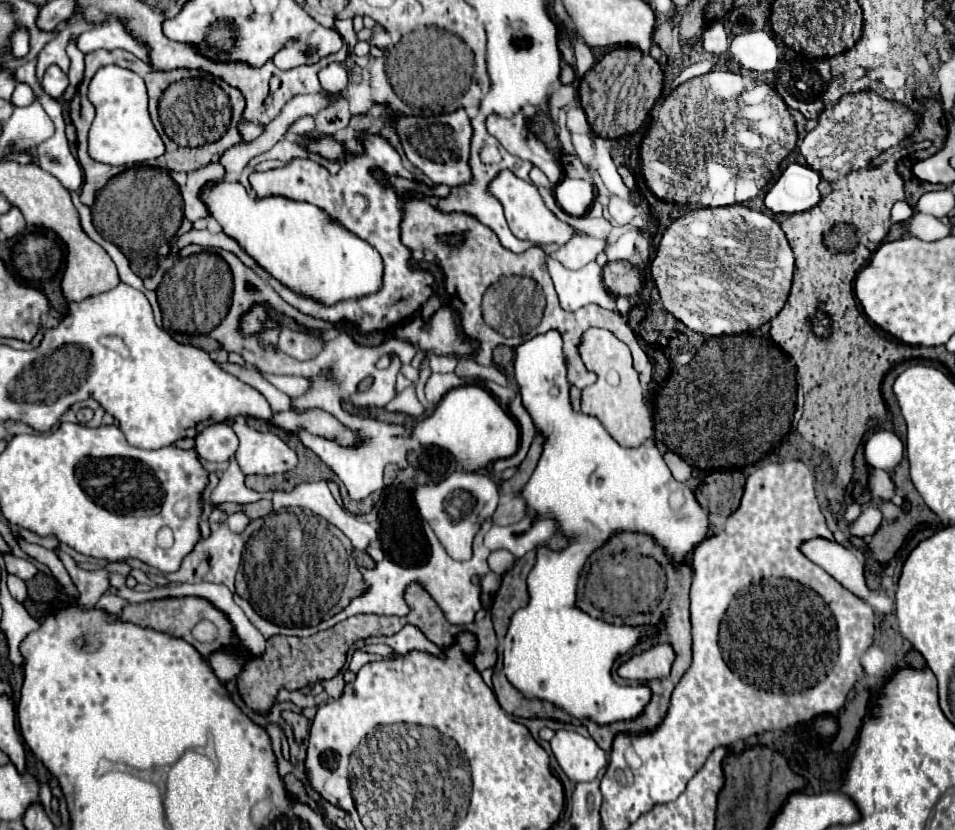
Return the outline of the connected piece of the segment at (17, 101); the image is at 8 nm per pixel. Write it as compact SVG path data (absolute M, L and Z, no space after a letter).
M17 81L15 93L13 93L13 97L11 97L11 103L13 103L15 107L27 107L27 105L31 105L33 101L35 101L35 95L33 95L31 87Z

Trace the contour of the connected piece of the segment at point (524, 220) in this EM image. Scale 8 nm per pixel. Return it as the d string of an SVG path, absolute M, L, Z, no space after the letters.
M503 171L499 173L499 177L495 177L495 181L491 183L491 193L495 193L495 197L501 201L503 209L505 209L505 217L509 223L509 229L513 231L515 237L519 239L529 239L537 245L545 245L545 243L557 243L557 245L565 245L573 235L573 227L569 227L567 223L559 221L543 203L539 191L535 185L521 181L519 177L515 177L511 171Z

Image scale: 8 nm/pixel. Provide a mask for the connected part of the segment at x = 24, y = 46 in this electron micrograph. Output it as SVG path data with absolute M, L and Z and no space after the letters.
M17 29L11 37L11 47L15 57L25 57L29 53L29 35L25 29Z

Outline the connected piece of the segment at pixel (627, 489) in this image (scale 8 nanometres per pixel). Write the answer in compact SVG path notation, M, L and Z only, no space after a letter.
M549 331L545 335L537 335L531 341L525 341L515 349L515 381L521 391L521 403L525 411L531 415L537 433L545 439L539 463L521 489L521 497L525 499L527 509L535 509L535 519L555 519L557 531L567 539L567 547L555 551L547 543L535 549L537 559L527 577L529 603L515 611L509 631L505 635L505 653L503 653L503 671L507 679L529 699L541 699L557 705L565 713L577 719L589 719L597 725L611 725L617 721L629 721L643 715L645 707L651 701L649 685L619 685L613 679L613 667L629 649L637 643L647 641L651 635L663 631L663 621L653 625L615 625L603 619L593 619L589 613L577 607L577 581L585 567L585 561L593 551L603 547L613 535L629 531L629 533L645 533L653 537L657 545L663 547L673 567L681 567L689 563L693 549L711 535L709 513L699 505L693 489L685 483L679 483L671 477L663 461L663 453L651 441L647 445L627 449L621 447L605 427L591 415L575 413L569 401L569 381L567 367L561 349L561 335Z

